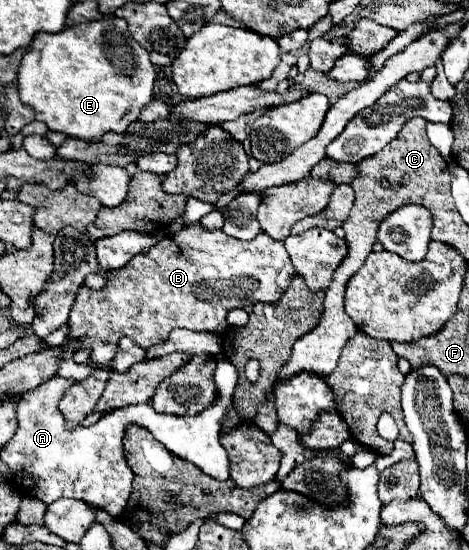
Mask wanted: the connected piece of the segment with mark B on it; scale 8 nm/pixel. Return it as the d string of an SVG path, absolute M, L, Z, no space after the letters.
M189 224L181 232L163 238L147 254L135 256L121 270L107 270L107 284L103 288L91 290L89 286L81 286L67 322L67 340L77 340L75 350L91 350L91 362L109 366L123 336L133 338L147 350L155 344L163 344L175 328L223 334L228 328L226 316L229 310L245 308L245 304L277 302L287 292L293 276L295 268L291 268L283 242L269 238L264 232L259 233L255 240L241 242L229 238L221 230L205 230L201 224Z

